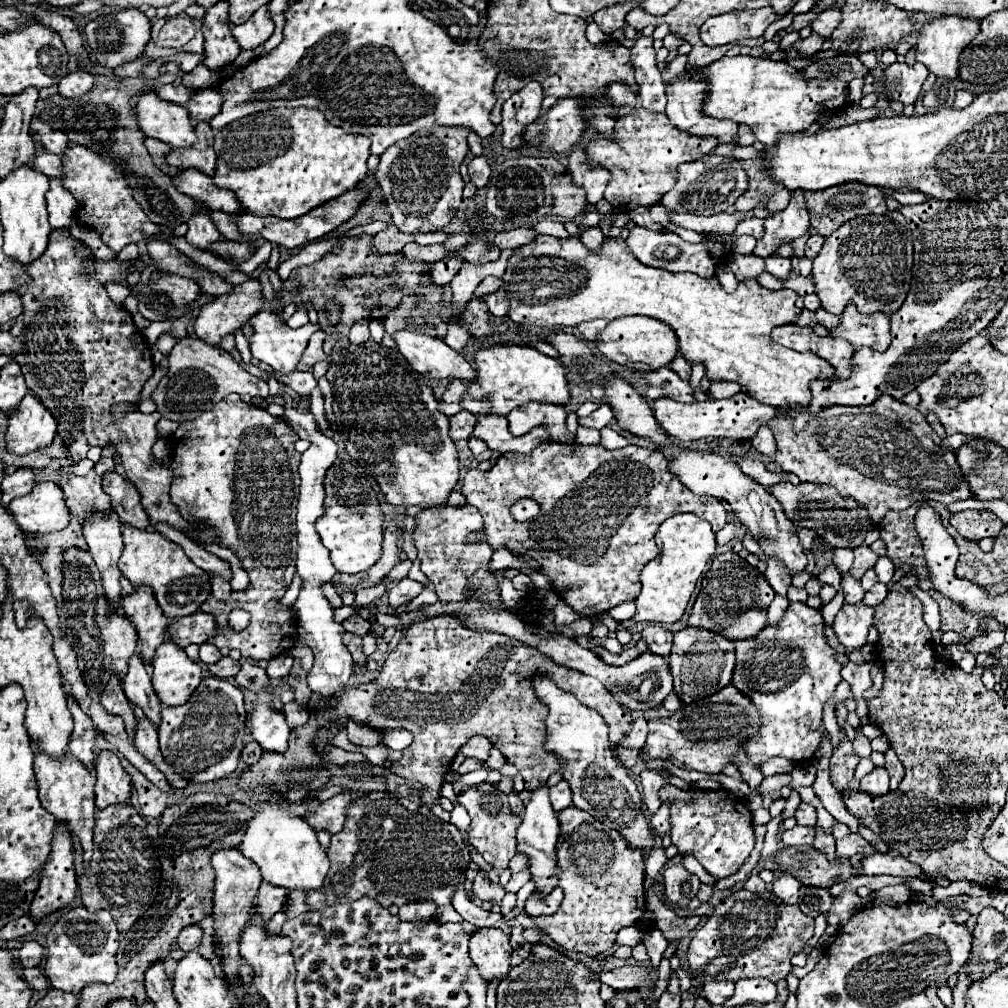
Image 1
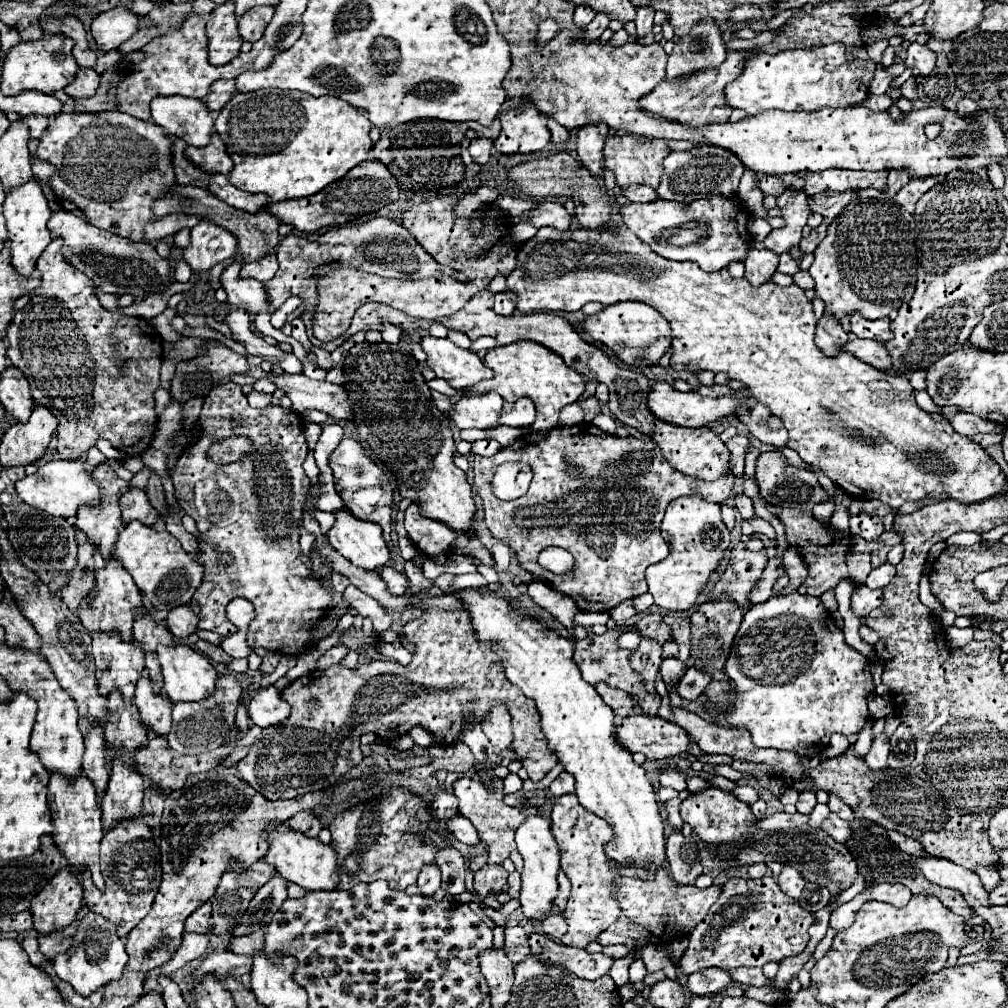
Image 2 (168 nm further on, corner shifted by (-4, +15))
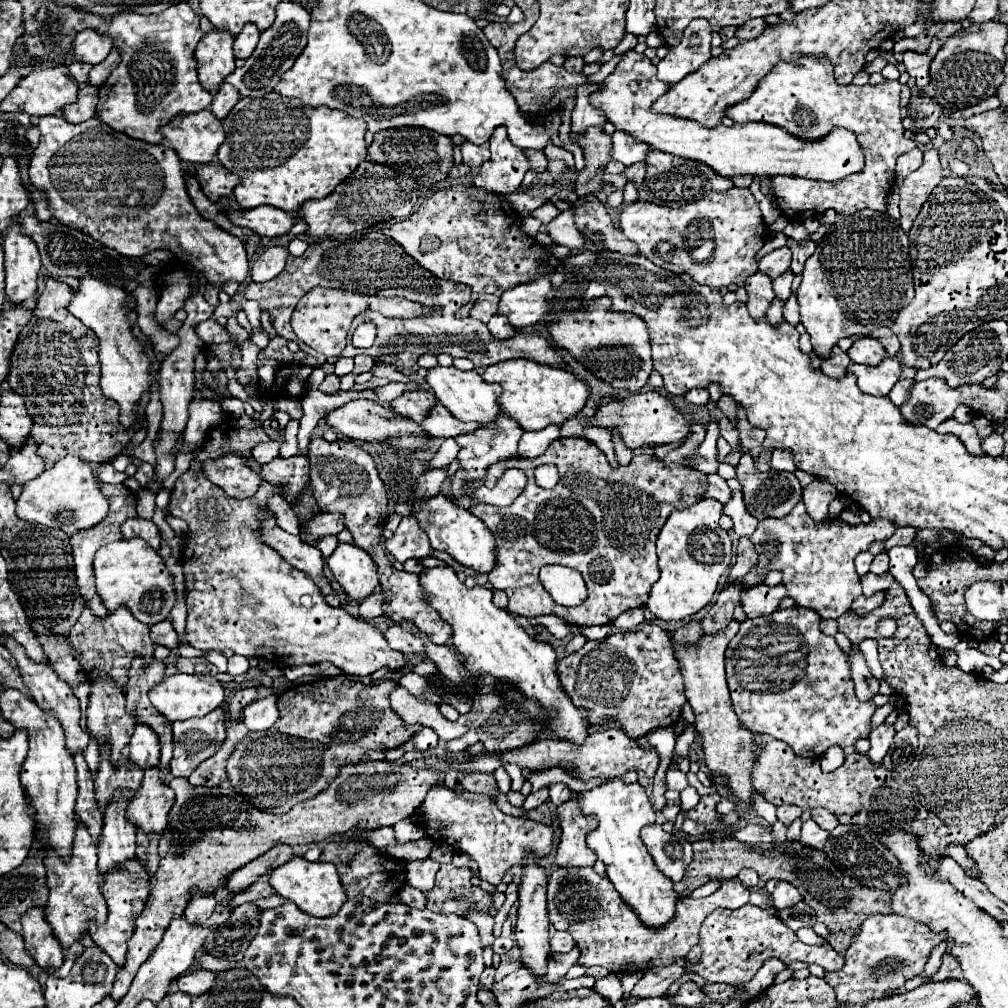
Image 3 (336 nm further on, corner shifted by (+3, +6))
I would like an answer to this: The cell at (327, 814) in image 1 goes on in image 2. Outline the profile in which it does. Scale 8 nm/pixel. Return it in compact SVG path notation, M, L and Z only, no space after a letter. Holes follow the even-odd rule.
M301 811L301 813L297 813L295 817L289 819L289 829L301 831L307 837L317 837L317 833L323 829L323 825L321 825L321 819L315 817L313 813Z

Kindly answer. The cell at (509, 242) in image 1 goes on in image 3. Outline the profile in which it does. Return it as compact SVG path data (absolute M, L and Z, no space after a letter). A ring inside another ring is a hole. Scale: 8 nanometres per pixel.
M566 210L558 214L550 224L548 224L548 236L552 238L554 244L562 244L570 250L580 250L584 244L584 236L580 230L576 230L572 210Z

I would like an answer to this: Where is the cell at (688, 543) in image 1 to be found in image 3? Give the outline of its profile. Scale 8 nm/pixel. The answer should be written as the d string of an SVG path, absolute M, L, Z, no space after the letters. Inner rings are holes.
M702 498L694 506L668 516L656 540L662 574L658 582L654 582L646 604L656 618L682 620L700 612L712 600L718 580L732 560L732 542L728 532L718 526L720 516L722 504L714 498Z

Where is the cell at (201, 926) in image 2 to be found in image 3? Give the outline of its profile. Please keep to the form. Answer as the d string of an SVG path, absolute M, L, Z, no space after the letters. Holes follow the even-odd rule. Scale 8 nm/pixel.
M194 894L192 902L184 910L184 918L192 924L204 924L212 916L214 908L216 908L216 898L214 896Z

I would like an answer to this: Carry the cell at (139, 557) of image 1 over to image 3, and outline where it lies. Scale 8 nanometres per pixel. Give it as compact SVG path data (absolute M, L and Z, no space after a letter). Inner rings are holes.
M122 538L118 542L102 546L94 558L94 574L96 590L108 610L116 610L118 606L126 604L134 618L148 626L170 618L170 610L176 604L174 578L168 572L164 558L142 538Z

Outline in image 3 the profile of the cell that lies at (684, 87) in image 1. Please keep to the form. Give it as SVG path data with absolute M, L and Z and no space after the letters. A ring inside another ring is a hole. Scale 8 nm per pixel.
M702 18L692 20L688 24L688 30L684 30L682 42L676 48L670 48L670 52L660 60L658 78L666 84L674 84L704 66L712 58L710 34L712 30L708 22L704 22Z

